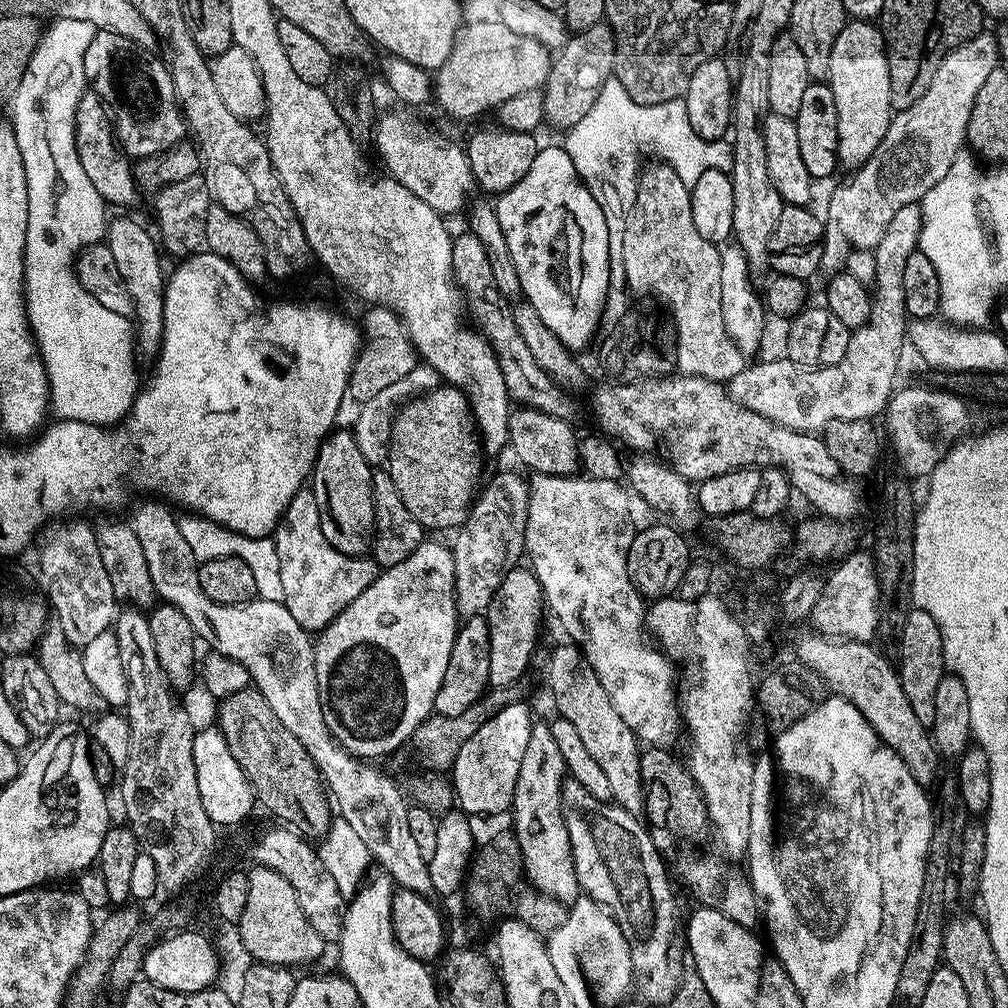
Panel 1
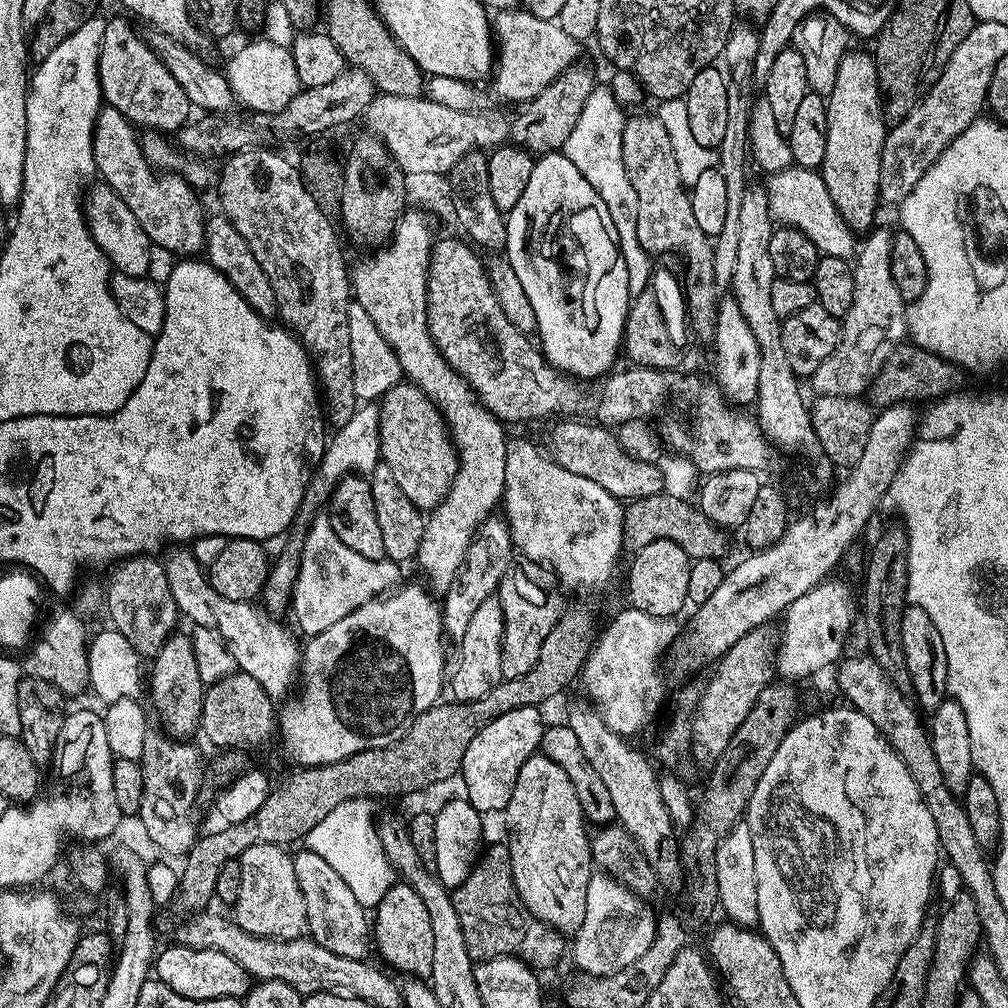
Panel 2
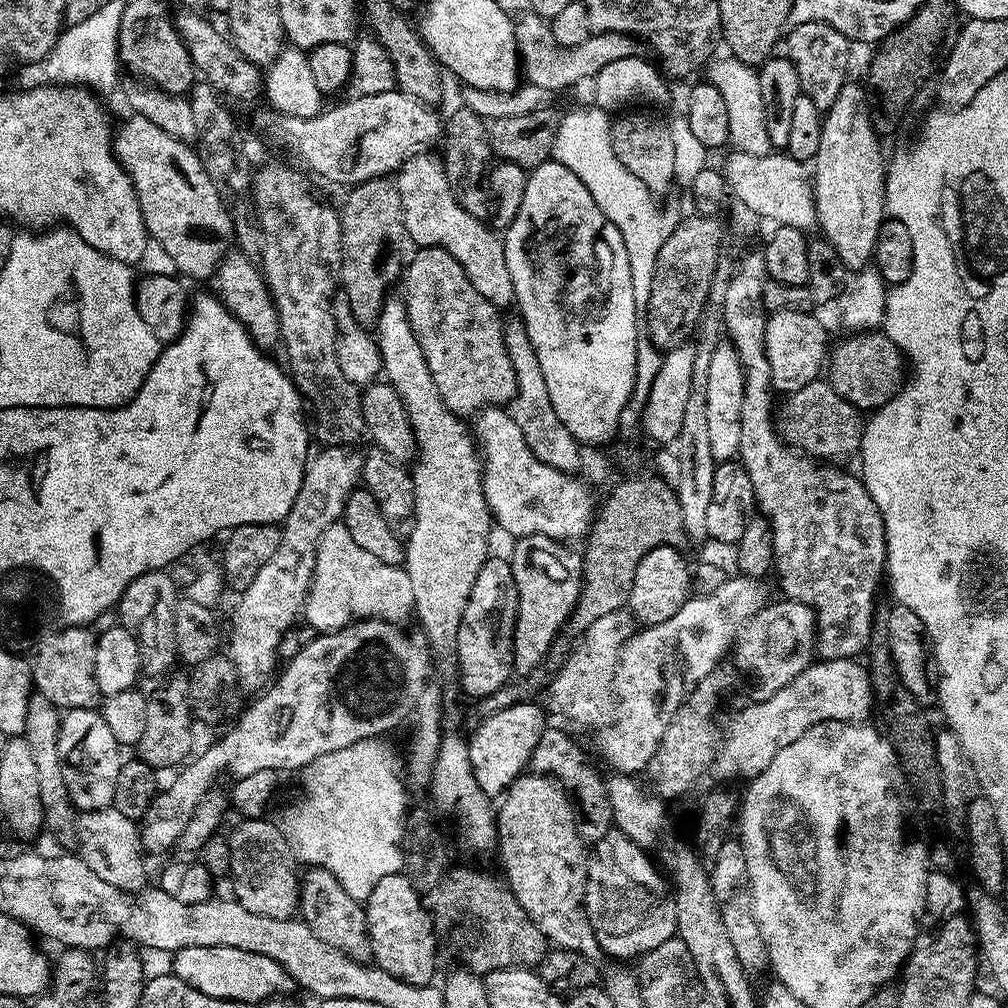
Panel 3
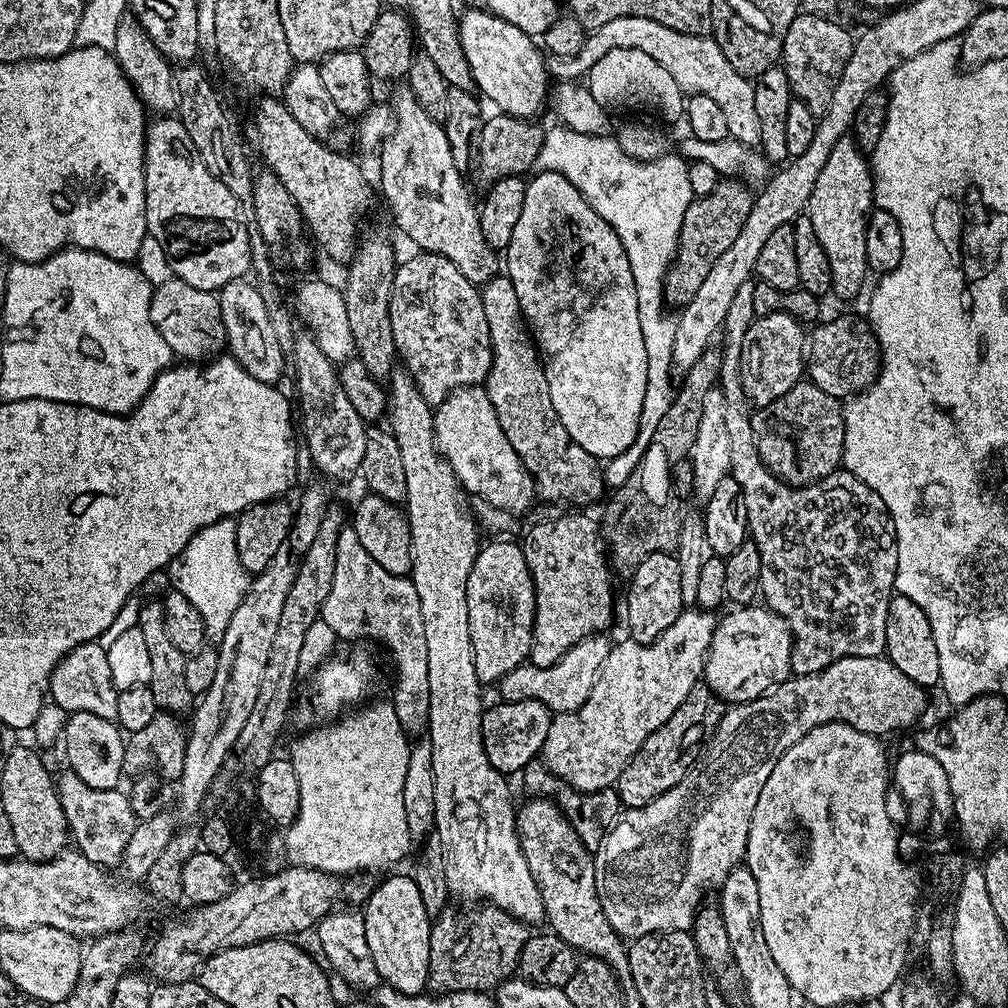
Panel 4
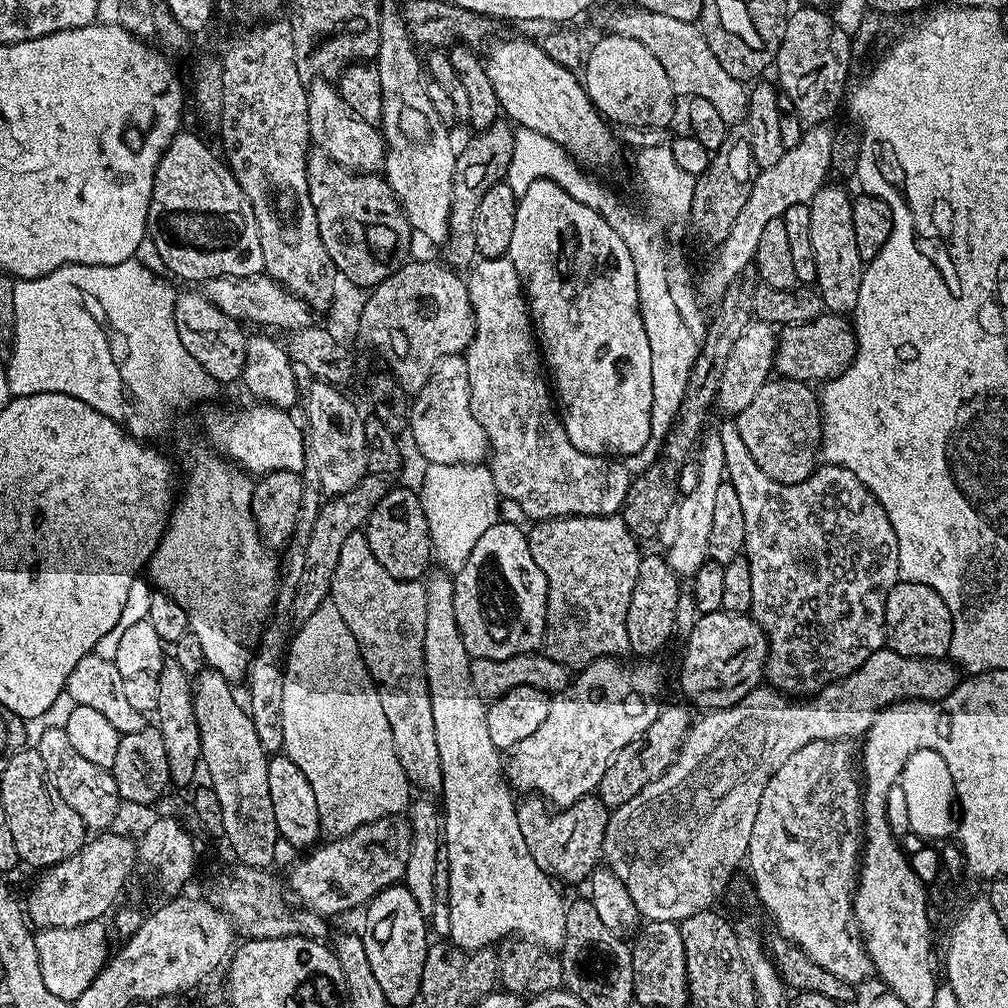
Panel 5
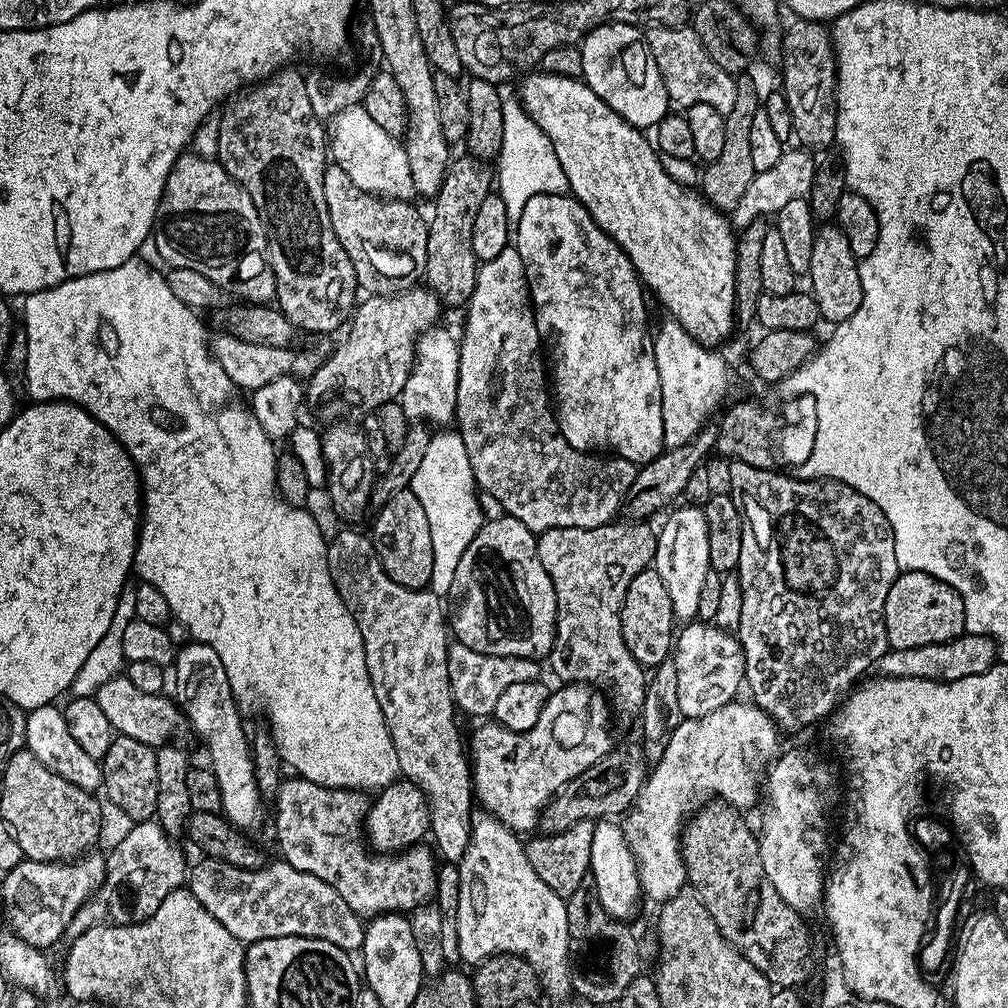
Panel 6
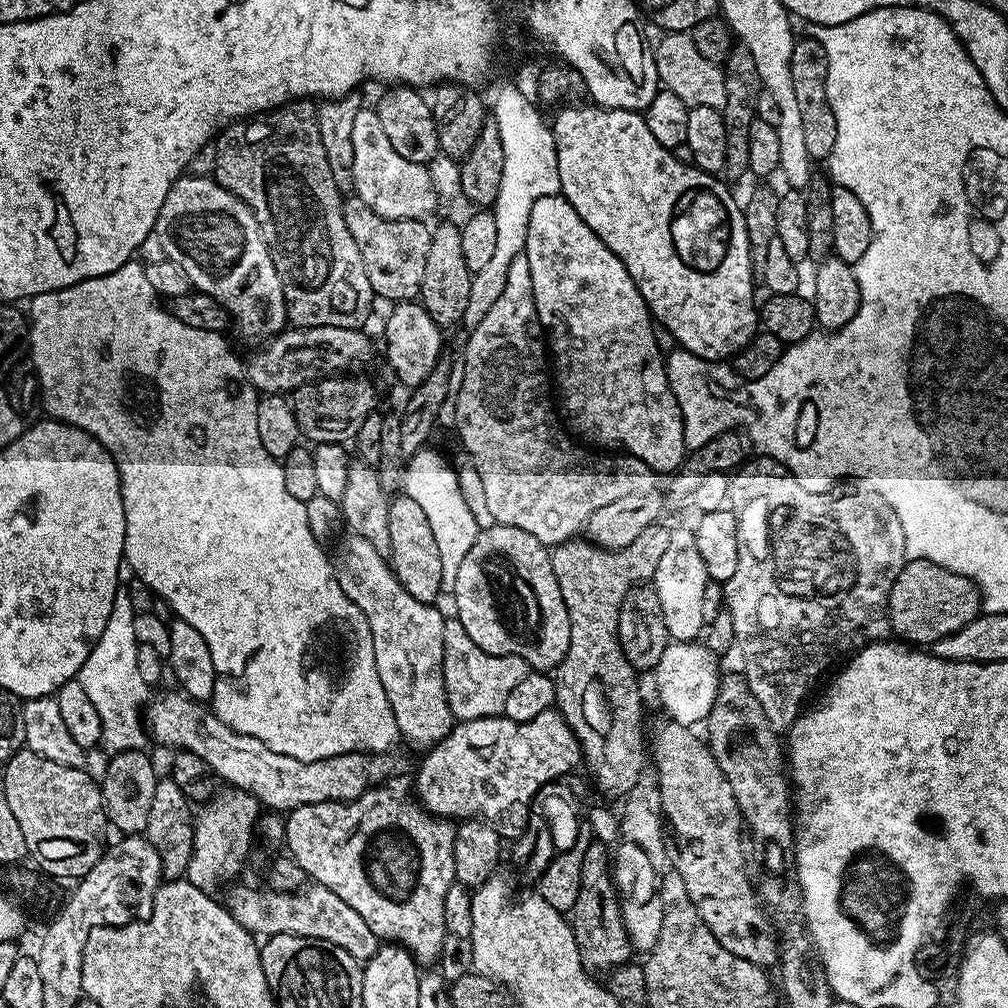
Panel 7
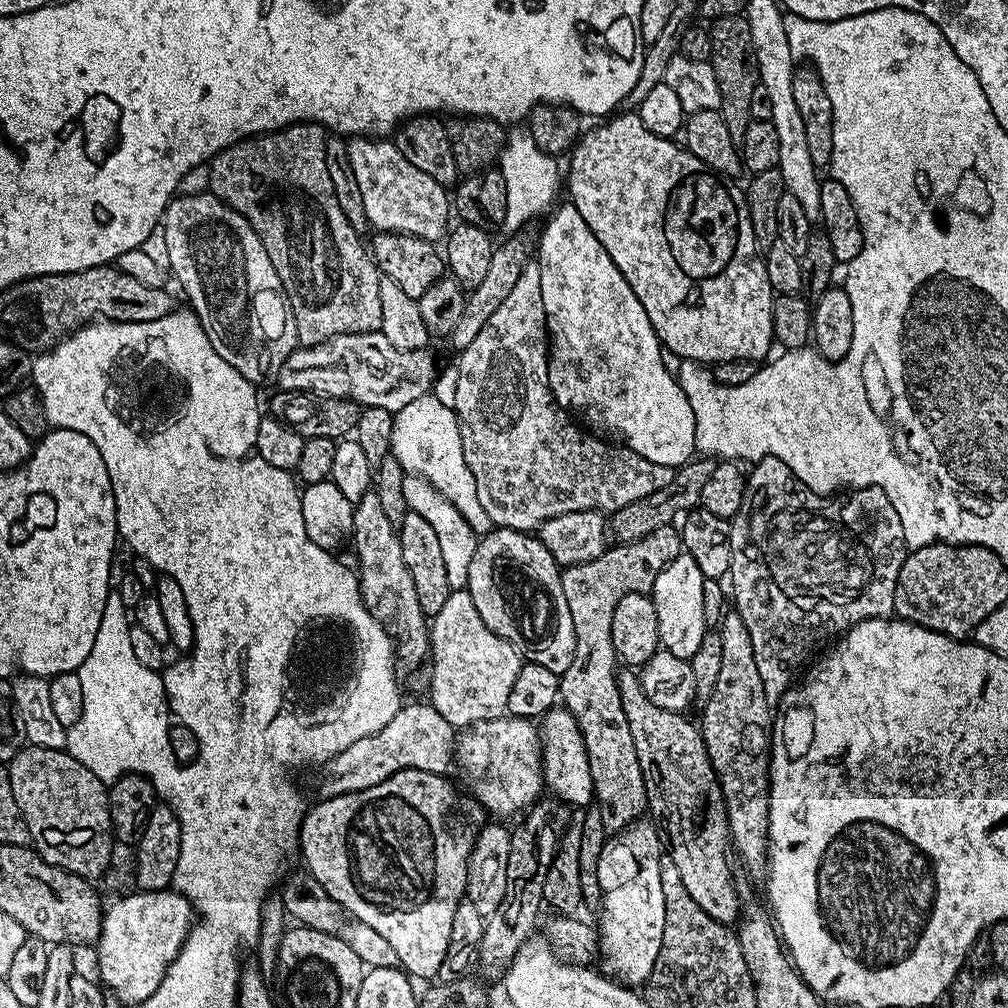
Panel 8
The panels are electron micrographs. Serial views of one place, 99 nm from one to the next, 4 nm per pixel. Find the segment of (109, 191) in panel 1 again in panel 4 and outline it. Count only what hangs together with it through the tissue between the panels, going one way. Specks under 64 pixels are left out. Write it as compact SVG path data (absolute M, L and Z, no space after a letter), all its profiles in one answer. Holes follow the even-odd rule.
M156 118L156 120L147 125L144 134L144 181L146 182L146 202L144 203L144 213L146 214L146 226L148 227L148 236L151 239L156 239L158 247L164 251L164 256L168 259L168 264L172 267L171 275L177 280L186 282L190 286L195 286L197 290L206 290L207 292L219 293L222 286L226 286L226 282L234 282L235 280L243 280L249 275L251 269L251 250L250 250L250 238L248 237L248 225L249 221L244 220L244 213L246 208L240 204L238 198L234 196L207 169L206 163L198 154L198 150L195 148L194 143L190 140L190 135L186 132L186 128L177 118Z

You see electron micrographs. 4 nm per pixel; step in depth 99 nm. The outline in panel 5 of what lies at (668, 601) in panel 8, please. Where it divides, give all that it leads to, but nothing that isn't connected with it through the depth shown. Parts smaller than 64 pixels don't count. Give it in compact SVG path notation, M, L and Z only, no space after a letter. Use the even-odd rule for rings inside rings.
M712 430L712 433L707 436L708 433L699 441L698 452L700 450L700 455L697 455L694 460L698 464L697 486L690 494L679 497L678 507L674 512L676 533L672 536L672 545L669 546L668 552L666 551L668 564L681 578L692 578L708 560L708 543L710 542L710 525L714 519L714 502L718 486L726 483L720 433Z

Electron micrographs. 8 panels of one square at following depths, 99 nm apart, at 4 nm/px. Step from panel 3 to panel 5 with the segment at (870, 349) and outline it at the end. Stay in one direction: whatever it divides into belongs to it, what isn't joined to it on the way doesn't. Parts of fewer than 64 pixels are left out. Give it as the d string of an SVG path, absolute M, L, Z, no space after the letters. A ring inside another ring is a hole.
M825 312L814 322L806 322L798 326L782 326L779 329L773 371L781 379L822 384L844 373L852 364L856 350L856 333L849 319L841 313Z

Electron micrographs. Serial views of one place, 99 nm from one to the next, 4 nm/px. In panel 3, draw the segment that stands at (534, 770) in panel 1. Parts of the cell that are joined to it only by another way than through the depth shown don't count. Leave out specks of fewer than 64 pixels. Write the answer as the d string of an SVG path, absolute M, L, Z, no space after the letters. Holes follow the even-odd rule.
M529 771L527 774L521 774L517 780L514 781L512 787L508 789L506 795L503 797L502 803L498 808L498 853L504 858L504 870L506 875L506 883L511 888L512 893L518 898L518 902L522 906L522 910L526 910L526 914L538 926L538 930L542 930L542 934L558 948L569 948L578 954L582 954L587 960L593 962L599 961L599 956L602 956L602 949L598 938L594 934L594 930L588 921L588 912L584 908L584 891L588 885L588 877L590 875L590 852L586 849L586 841L580 836L580 824L578 823L578 813L573 805L569 789L560 785L559 781L555 780L553 776L544 776L541 772Z

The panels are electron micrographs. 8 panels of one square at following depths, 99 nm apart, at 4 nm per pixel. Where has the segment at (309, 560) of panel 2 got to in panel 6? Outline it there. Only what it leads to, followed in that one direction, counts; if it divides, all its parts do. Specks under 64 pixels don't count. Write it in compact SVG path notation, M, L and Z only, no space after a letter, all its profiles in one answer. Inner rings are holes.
M360 530L340 532L331 537L328 544L328 569L342 602L350 610L366 650L366 670L382 706L390 738L394 742L394 754L398 754L400 776L414 781L428 798L428 811L432 817L431 839L436 839L434 848L448 862L459 862L466 854L472 837L474 815L474 785L470 775L470 764L466 759L466 748L460 745L460 728L456 725L458 709L452 700L452 687L448 677L448 646L450 628L446 623L446 608L440 605L441 597L428 588L398 586L382 566L376 547Z

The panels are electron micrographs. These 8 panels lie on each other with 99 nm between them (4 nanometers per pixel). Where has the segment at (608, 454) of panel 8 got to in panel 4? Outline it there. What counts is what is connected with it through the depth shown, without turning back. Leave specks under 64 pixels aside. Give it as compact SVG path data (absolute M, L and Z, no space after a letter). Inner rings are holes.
M497 274L480 288L480 297L486 310L486 322L490 322L492 343L492 365L486 381L488 397L506 438L510 438L510 446L514 446L518 458L536 483L537 497L544 502L561 500L564 504L594 503L600 495L605 495L604 473L597 460L572 442L570 434L566 434L566 426L562 426L562 418L558 418L558 410L554 410L554 402L550 402L550 386L546 382L542 357L520 309L518 294L514 294L514 282L510 282L506 274Z

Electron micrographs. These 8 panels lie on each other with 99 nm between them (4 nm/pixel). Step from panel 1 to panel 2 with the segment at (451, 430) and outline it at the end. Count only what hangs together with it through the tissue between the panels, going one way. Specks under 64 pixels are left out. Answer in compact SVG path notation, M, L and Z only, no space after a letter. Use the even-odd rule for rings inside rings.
M399 382L386 390L384 396L379 398L380 405L380 458L383 464L390 466L394 473L398 487L405 492L406 498L414 502L422 510L437 508L444 501L452 480L456 476L458 467L458 453L444 415L436 409L436 404L425 392L411 382Z

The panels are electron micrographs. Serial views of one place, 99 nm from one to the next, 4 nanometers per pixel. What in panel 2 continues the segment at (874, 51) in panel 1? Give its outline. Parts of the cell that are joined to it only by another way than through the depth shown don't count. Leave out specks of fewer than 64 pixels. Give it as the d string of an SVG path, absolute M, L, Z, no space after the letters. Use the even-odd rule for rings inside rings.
M849 50L838 66L834 90L826 97L826 158L818 170L846 226L855 234L873 231L880 199L880 167L886 135L876 62L871 55Z

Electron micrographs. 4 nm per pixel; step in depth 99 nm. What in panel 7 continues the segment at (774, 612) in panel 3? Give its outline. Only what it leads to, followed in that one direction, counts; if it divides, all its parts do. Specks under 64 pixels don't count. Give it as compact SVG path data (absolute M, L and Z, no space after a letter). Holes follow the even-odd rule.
M678 640L668 643L654 669L654 676L660 704L669 712L667 715L672 722L697 726L696 724L703 725L707 721L722 679L722 671L716 665L716 660L717 653L708 649L703 642Z

